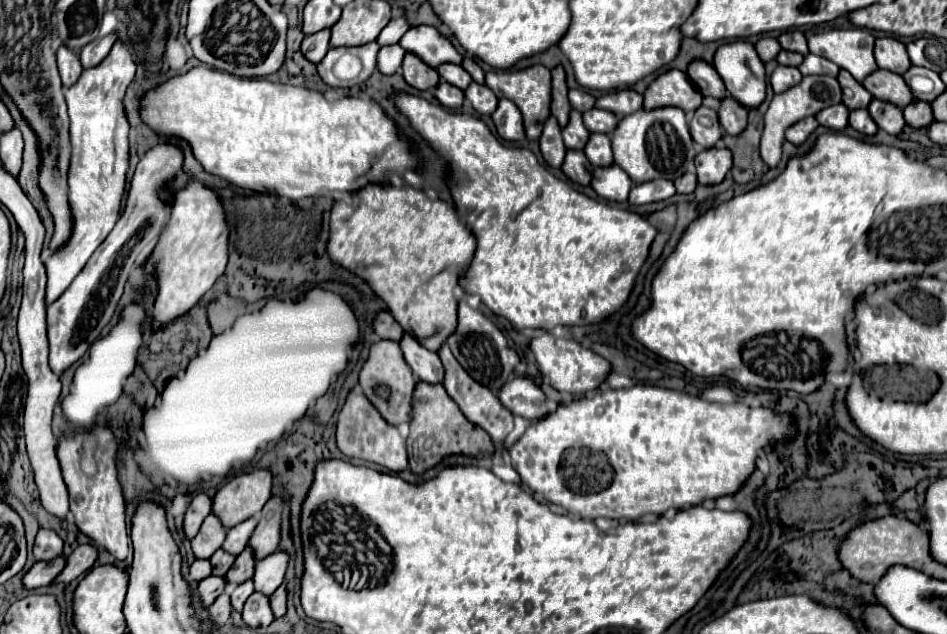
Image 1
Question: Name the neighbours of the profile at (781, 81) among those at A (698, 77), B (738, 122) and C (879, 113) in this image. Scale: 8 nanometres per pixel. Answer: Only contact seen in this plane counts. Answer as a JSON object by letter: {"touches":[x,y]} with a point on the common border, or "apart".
{"A":"apart","B":"apart","C":"apart"}

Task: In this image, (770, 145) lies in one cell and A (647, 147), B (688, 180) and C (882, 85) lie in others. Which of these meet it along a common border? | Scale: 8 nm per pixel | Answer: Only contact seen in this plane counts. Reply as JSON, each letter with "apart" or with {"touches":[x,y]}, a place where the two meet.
{"A":"apart","B":"apart","C":"apart"}

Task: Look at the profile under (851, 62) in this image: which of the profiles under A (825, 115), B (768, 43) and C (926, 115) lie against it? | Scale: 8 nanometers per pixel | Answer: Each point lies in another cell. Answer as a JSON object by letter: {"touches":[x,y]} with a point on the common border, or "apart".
{"A":"apart","B":"apart","C":"apart"}

